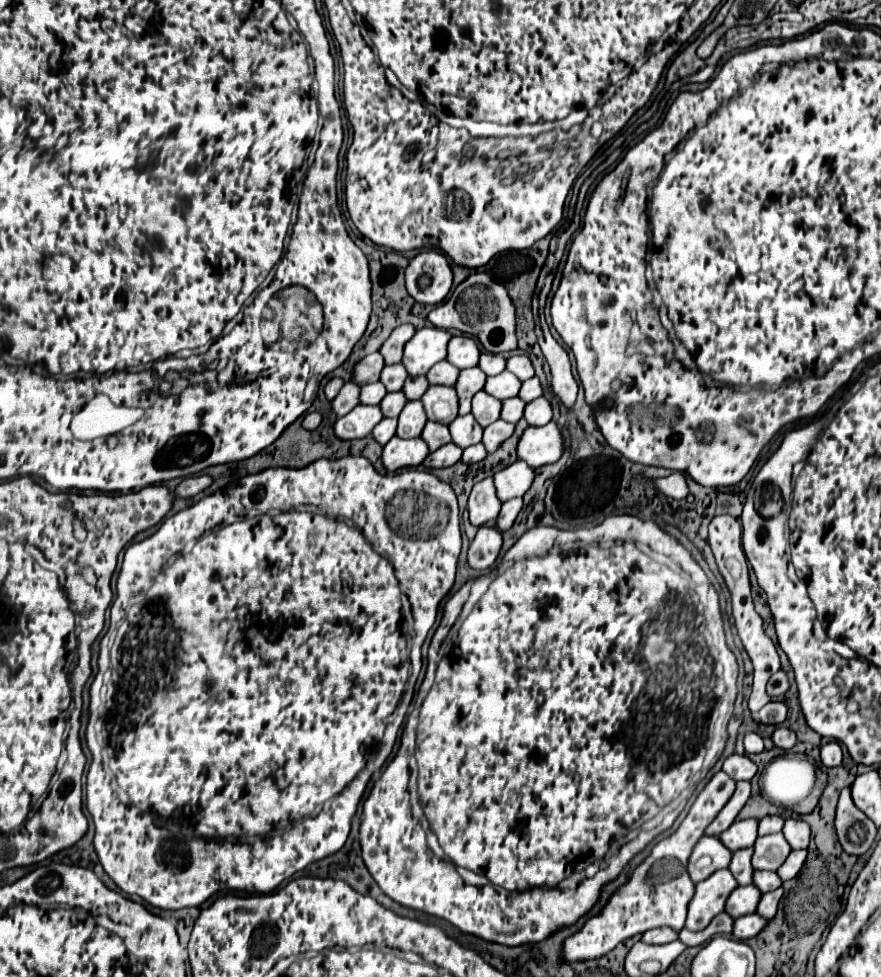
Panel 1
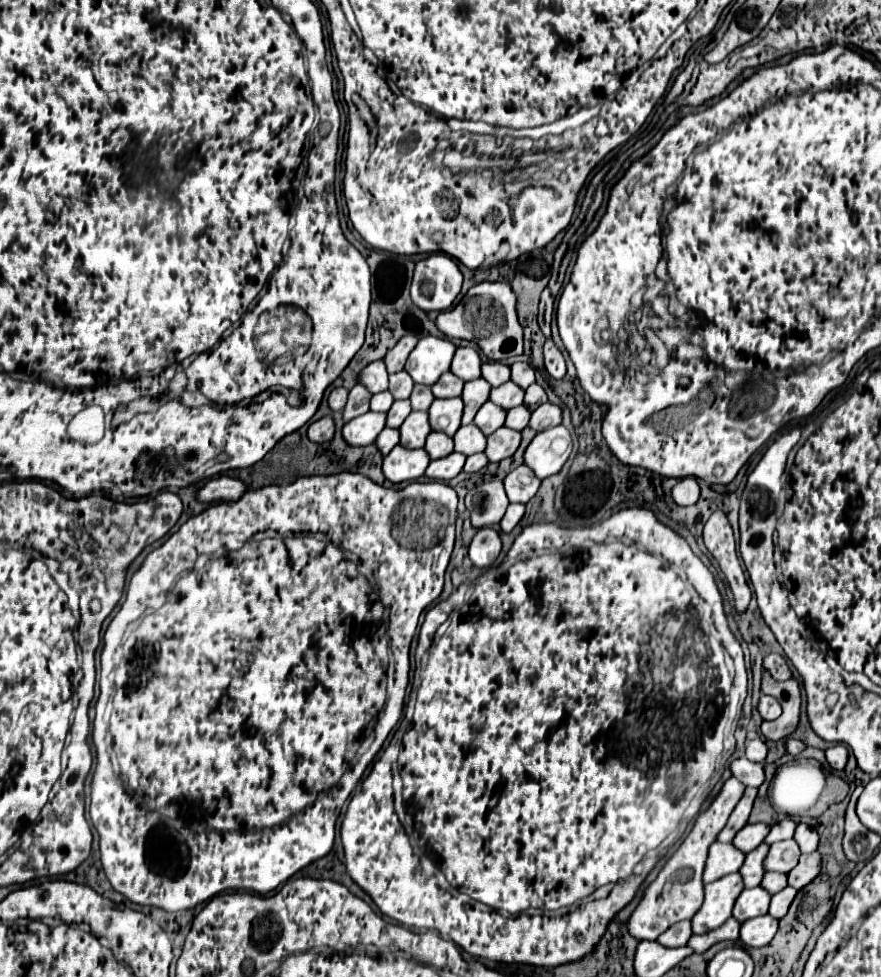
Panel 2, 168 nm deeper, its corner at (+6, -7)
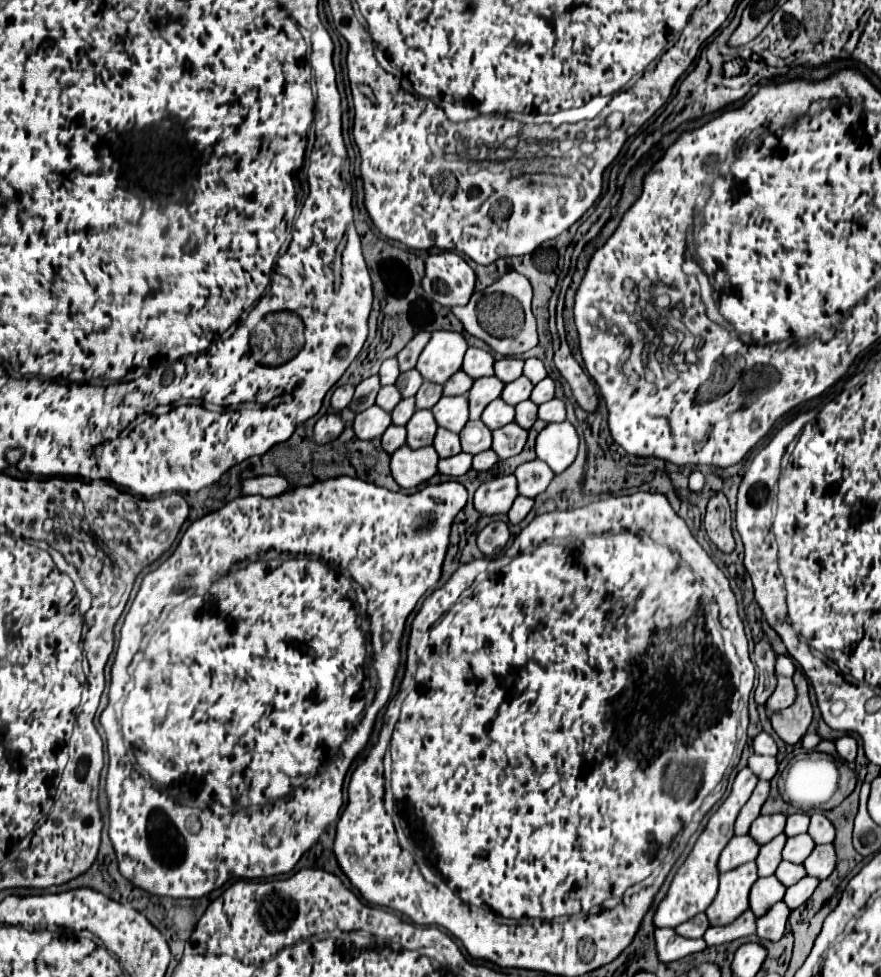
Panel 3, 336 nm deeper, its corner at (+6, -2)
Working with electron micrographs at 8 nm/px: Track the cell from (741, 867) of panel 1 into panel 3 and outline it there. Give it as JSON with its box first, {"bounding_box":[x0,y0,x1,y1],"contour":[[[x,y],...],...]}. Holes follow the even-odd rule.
{"bounding_box":[756,834,786,878],"contour":[[[778,834],[776,838],[772,838],[770,842],[766,842],[766,844],[760,846],[760,852],[758,852],[758,858],[756,858],[756,866],[758,866],[758,876],[760,878],[774,874],[776,866],[782,860],[780,852],[782,852],[784,842],[786,842],[786,836]]]}

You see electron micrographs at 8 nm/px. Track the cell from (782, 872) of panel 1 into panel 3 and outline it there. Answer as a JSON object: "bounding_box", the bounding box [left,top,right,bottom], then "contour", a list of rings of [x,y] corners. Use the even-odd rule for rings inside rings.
{"bounding_box":[804,844,836,878],"contour":[[[824,844],[824,846],[816,846],[810,852],[810,858],[806,858],[804,866],[806,866],[806,876],[814,876],[814,878],[828,878],[834,870],[836,864],[836,852],[832,844]]]}

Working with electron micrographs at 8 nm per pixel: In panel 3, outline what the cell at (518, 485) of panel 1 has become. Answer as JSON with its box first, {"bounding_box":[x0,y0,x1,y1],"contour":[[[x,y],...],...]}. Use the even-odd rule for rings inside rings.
{"bounding_box":[514,460,554,498],"contour":[[[532,460],[518,466],[514,476],[518,480],[518,492],[526,498],[536,498],[548,488],[550,480],[554,478],[554,472],[542,460]]]}

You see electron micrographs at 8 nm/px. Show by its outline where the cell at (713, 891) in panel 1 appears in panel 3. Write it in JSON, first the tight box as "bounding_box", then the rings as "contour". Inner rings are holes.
{"bounding_box":[706,862,758,926],"contour":[[[746,862],[730,872],[720,874],[718,894],[710,908],[706,908],[710,926],[724,926],[736,920],[748,908],[748,892],[756,880],[758,874],[754,862]]]}

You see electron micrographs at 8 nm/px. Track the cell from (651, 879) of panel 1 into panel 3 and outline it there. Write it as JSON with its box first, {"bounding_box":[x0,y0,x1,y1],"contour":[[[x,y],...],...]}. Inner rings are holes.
{"bounding_box":[654,768,758,928],"contour":[[[744,768],[736,774],[736,780],[732,784],[732,790],[728,794],[728,798],[720,804],[720,808],[710,816],[706,828],[702,830],[702,834],[698,836],[696,844],[692,846],[690,854],[686,856],[684,864],[678,868],[676,876],[670,882],[670,888],[664,896],[664,900],[658,904],[656,912],[654,912],[654,926],[656,928],[676,928],[678,924],[690,920],[692,916],[696,916],[698,912],[704,912],[710,902],[716,896],[718,890],[718,856],[722,852],[722,848],[728,844],[728,840],[734,836],[734,820],[738,816],[738,810],[746,804],[746,800],[750,798],[754,786],[756,786],[758,778],[754,776],[752,770]]]}

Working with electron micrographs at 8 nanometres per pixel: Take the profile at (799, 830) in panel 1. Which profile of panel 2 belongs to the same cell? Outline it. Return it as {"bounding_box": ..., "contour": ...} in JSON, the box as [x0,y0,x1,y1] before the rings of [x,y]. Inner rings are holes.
{"bounding_box":[794,823,818,851],"contour":[[[798,823],[798,831],[794,835],[794,839],[800,845],[800,851],[816,851],[818,849],[818,831],[814,827],[810,827],[808,823]]]}

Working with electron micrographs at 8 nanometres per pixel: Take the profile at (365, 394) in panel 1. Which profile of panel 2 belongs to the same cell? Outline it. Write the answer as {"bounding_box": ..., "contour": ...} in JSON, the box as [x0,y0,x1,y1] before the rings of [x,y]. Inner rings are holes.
{"bounding_box":[370,391,394,413],"contour":[[[384,391],[384,393],[376,393],[372,397],[372,403],[370,403],[370,409],[372,411],[382,411],[382,413],[388,413],[388,409],[392,407],[394,403],[394,397],[390,391]]]}

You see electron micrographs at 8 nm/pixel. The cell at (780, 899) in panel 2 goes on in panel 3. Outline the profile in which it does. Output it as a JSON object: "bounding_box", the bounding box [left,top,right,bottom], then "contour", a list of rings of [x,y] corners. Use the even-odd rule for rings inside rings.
{"bounding_box":[782,876,820,910],"contour":[[[810,876],[802,878],[802,882],[796,882],[794,886],[790,886],[786,890],[786,894],[784,894],[782,900],[786,902],[786,906],[792,906],[792,910],[794,910],[794,908],[798,908],[800,904],[804,904],[812,896],[812,892],[816,890],[818,882],[820,882],[818,878],[810,878]]]}

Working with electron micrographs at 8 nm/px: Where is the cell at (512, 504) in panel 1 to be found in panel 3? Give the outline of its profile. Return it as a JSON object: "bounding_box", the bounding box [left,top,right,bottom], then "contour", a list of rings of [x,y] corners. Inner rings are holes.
{"bounding_box":[508,496,534,524],"contour":[[[518,496],[518,498],[514,500],[510,512],[508,512],[508,520],[510,520],[510,524],[518,524],[518,522],[522,522],[522,520],[526,518],[526,514],[530,512],[532,506],[534,506],[534,500],[532,500],[532,498]]]}

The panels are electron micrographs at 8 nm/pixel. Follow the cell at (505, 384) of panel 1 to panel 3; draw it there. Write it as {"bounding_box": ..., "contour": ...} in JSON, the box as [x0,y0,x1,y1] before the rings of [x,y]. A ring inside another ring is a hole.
{"bounding_box":[500,376,534,406],"contour":[[[520,376],[520,378],[516,378],[514,382],[510,382],[510,384],[506,384],[506,386],[504,386],[504,390],[502,390],[500,398],[502,398],[506,404],[516,406],[518,402],[522,402],[522,400],[528,400],[528,398],[530,398],[532,388],[534,388],[534,386],[532,386],[532,382],[530,382],[526,376]]]}

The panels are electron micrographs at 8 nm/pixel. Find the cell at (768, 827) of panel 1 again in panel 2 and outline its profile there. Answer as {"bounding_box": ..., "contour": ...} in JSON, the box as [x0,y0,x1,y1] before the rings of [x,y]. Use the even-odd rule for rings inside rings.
{"bounding_box":[766,817,796,843],"contour":[[[790,817],[778,821],[776,825],[772,825],[770,829],[770,835],[766,837],[766,843],[776,843],[776,841],[782,841],[782,839],[792,839],[794,837],[794,831],[796,831],[796,821],[792,821]]]}

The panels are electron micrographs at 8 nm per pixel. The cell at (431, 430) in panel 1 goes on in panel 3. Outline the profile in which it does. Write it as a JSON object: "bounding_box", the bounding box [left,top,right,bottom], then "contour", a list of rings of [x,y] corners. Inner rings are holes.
{"bounding_box":[434,428,460,458],"contour":[[[438,428],[436,438],[434,438],[434,450],[438,452],[440,458],[448,458],[448,456],[458,454],[458,452],[460,452],[458,434],[448,432],[448,430],[444,430],[444,428]]]}

